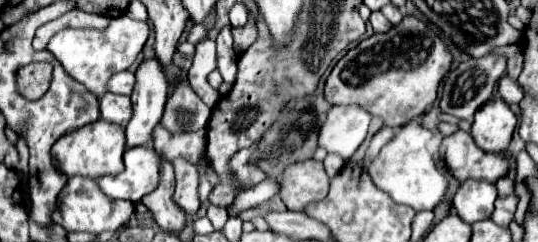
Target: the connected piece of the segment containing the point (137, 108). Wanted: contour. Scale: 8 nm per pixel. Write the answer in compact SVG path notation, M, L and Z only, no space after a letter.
M155 57L145 59L135 71L135 87L131 93L135 115L125 129L127 147L151 143L151 131L163 115L167 93L169 83L159 67L159 61Z

